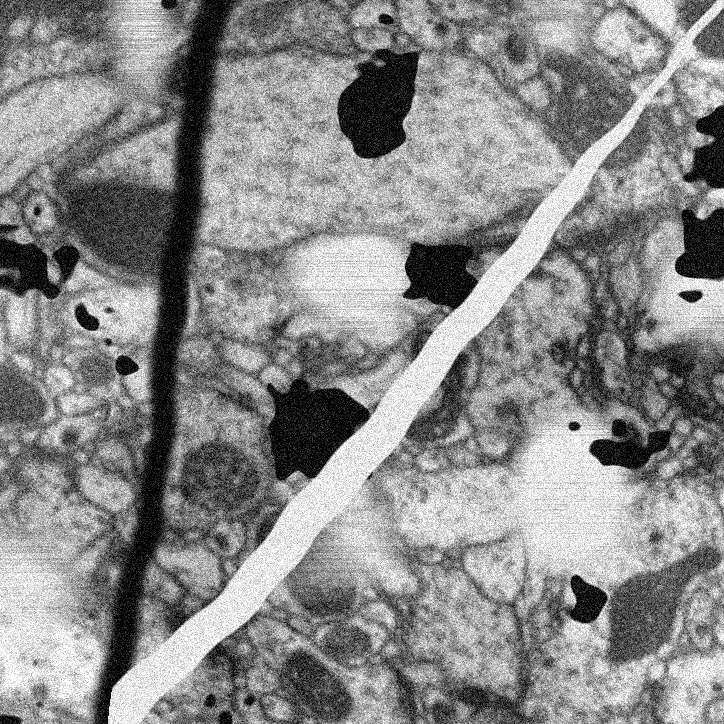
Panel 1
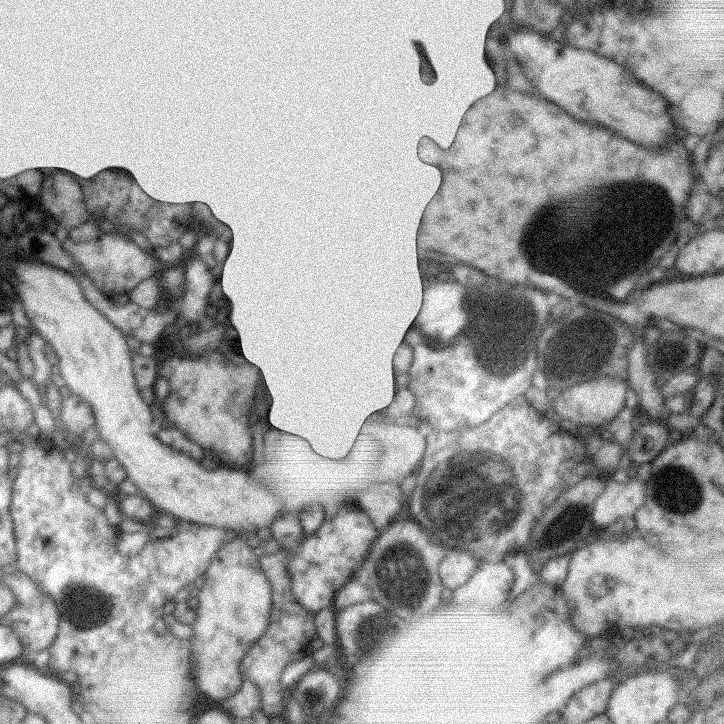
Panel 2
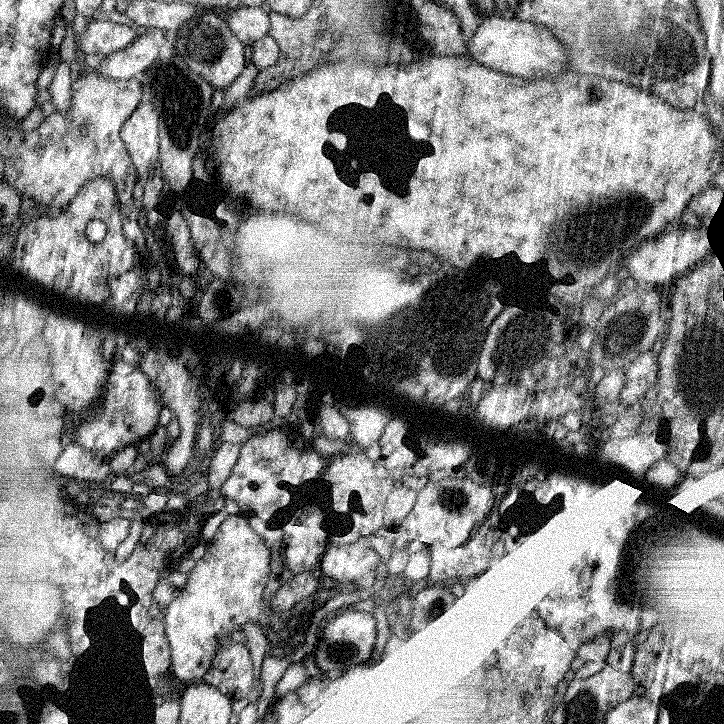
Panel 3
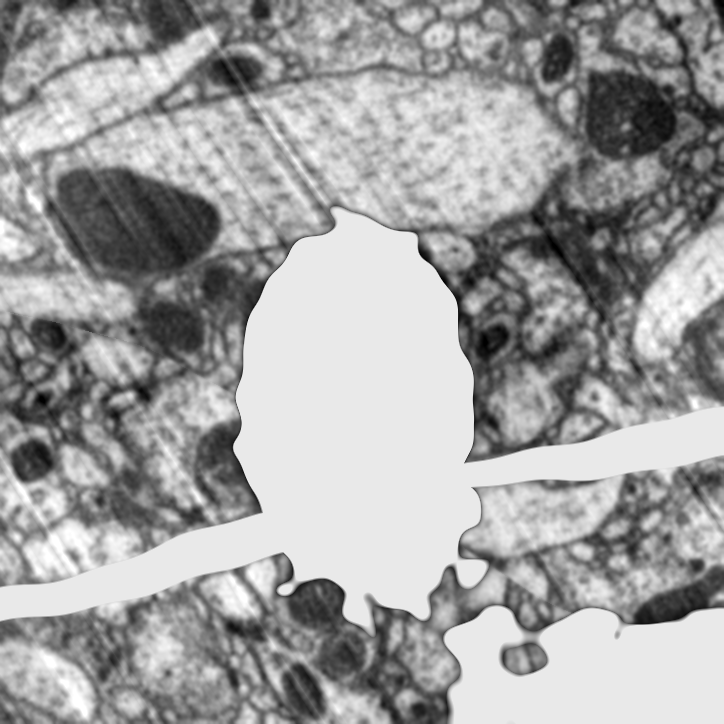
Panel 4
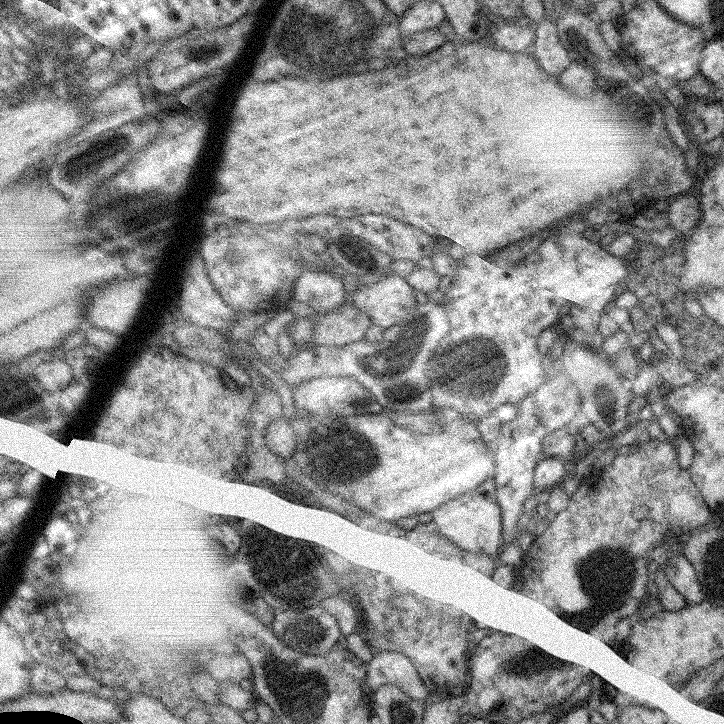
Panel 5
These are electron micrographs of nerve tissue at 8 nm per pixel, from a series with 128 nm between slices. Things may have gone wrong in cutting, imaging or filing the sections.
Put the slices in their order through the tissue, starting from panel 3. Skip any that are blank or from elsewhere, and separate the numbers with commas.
3, 2, 4, 1, 5

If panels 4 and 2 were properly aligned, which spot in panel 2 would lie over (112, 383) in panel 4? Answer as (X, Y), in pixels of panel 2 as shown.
(601, 419)

